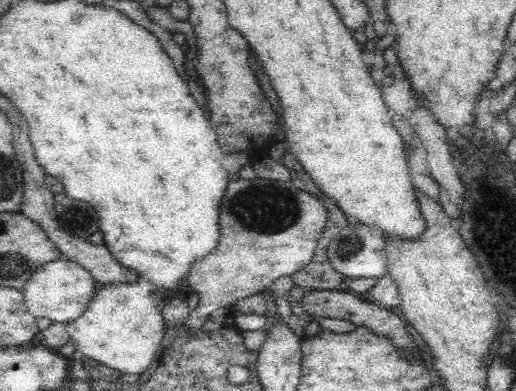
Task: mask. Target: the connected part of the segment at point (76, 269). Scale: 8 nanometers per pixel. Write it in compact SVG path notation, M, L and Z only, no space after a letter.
M61 257L59 260L44 263L33 271L21 292L28 311L34 318L46 318L51 322L68 324L85 311L98 288L92 274L84 266Z

